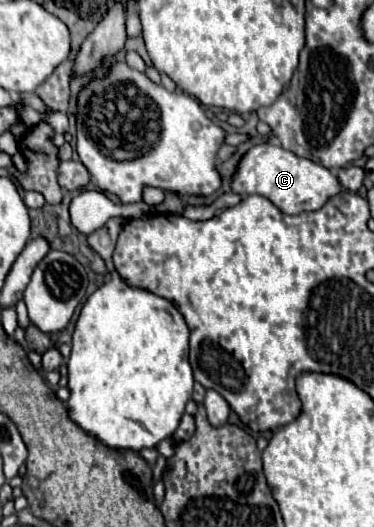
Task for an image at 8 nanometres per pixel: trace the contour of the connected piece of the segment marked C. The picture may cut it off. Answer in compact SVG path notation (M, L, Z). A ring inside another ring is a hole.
M253 145L237 163L237 171L231 179L231 189L241 197L247 195L261 195L269 199L277 209L287 215L299 215L303 211L317 211L321 209L327 199L341 191L339 179L333 171L325 169L323 165L297 157L295 153L277 147L277 145Z

